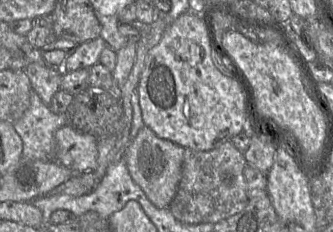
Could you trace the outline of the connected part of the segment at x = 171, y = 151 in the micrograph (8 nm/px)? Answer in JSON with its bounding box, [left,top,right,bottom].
[124,126,185,208]

